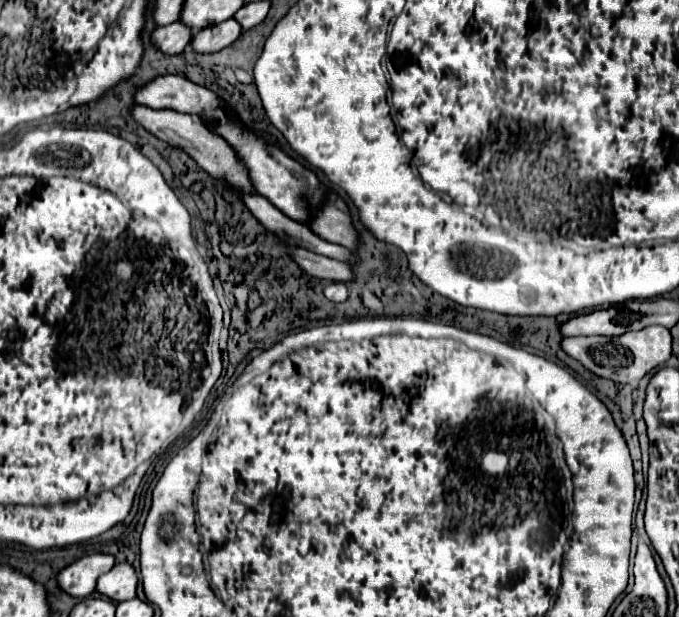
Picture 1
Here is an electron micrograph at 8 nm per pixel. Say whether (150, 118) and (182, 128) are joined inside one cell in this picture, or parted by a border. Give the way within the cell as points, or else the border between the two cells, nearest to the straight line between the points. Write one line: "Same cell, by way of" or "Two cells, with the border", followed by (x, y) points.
Same cell, by way of (166, 122)

